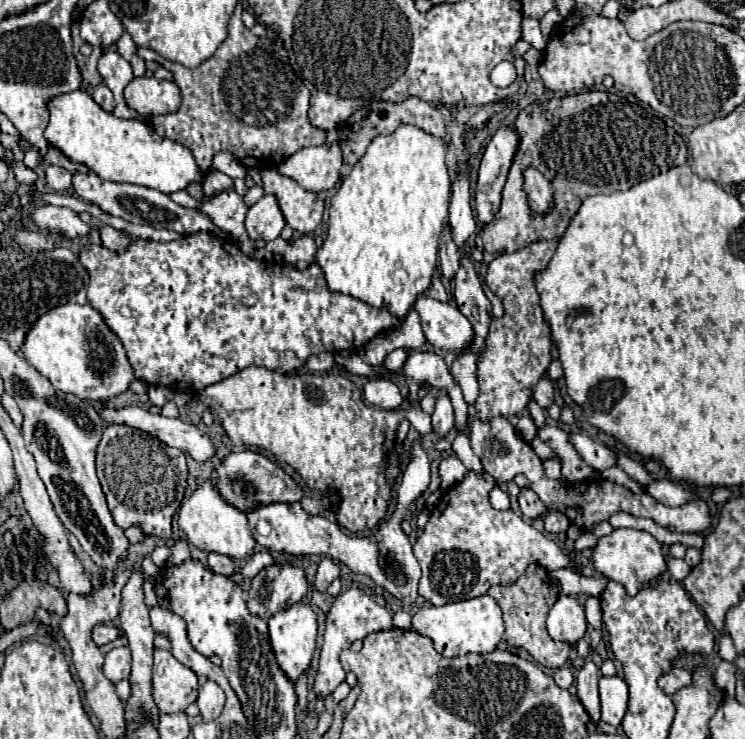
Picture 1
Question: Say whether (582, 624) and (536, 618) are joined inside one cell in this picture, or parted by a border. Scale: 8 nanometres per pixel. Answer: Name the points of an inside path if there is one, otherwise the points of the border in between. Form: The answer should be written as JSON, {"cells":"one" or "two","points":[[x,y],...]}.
{"cells":"two","points":[[561,594],[559,594],[558,600],[548,613],[546,625],[548,633],[554,641],[569,643],[571,646]]}

